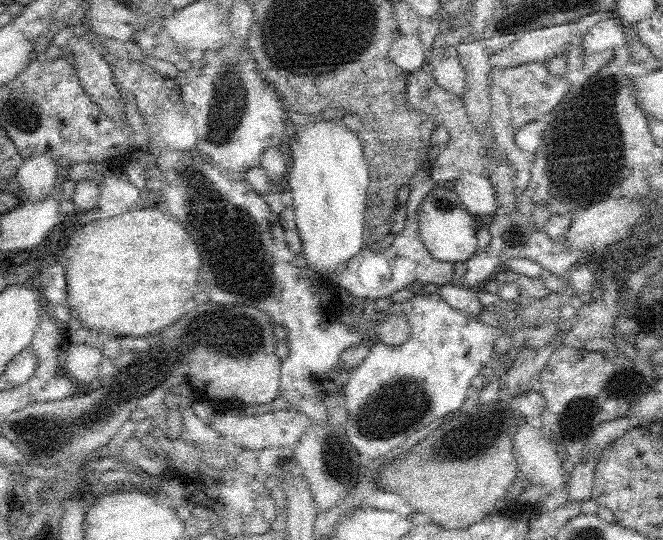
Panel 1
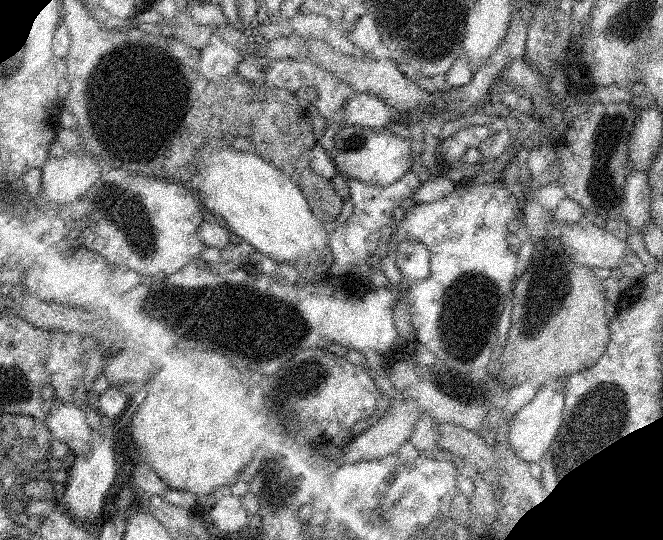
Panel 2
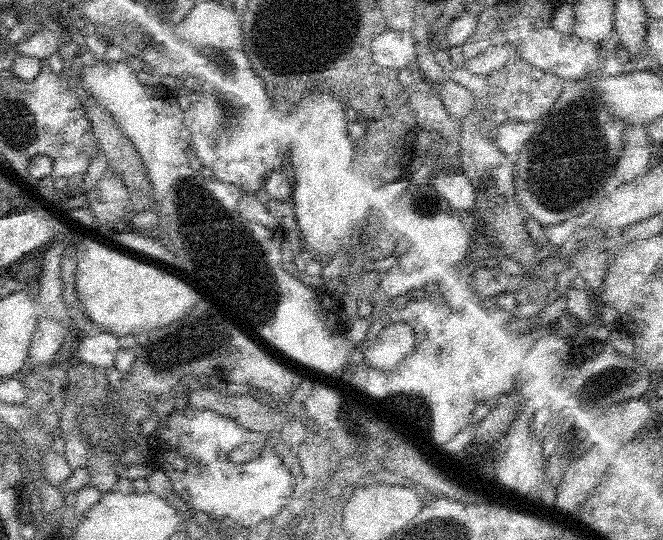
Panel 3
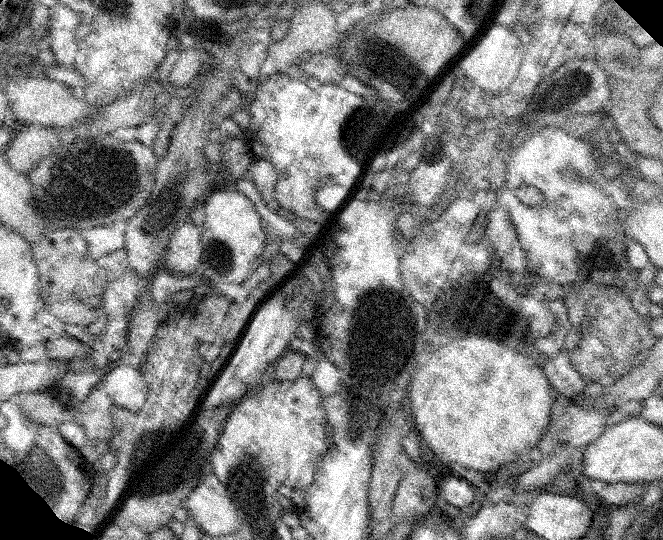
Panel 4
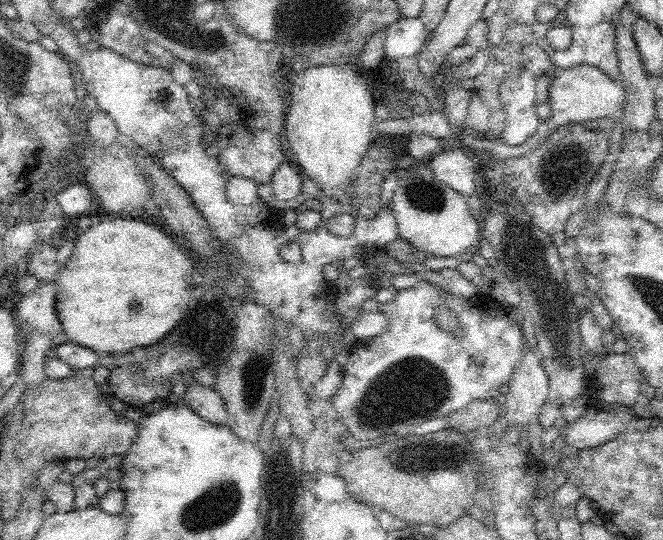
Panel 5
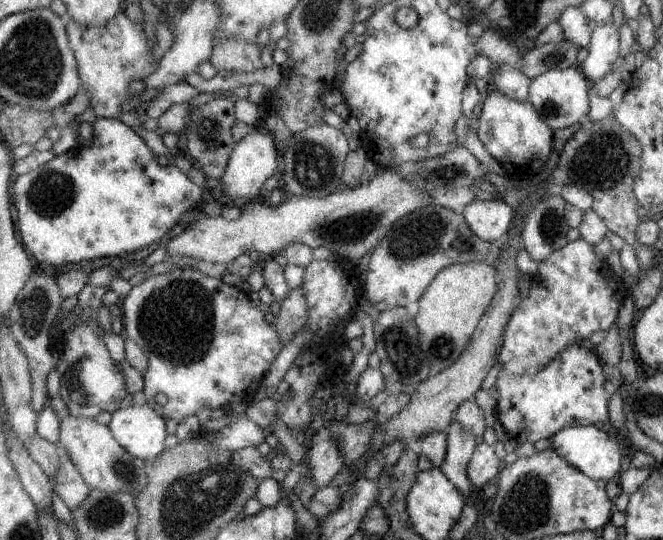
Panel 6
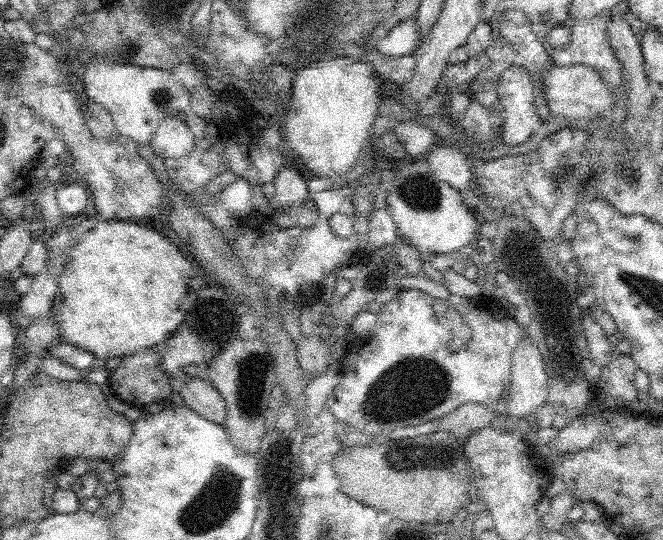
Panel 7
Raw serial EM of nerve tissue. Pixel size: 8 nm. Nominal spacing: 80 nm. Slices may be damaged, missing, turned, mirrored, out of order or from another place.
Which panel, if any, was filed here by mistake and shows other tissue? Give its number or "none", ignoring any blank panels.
6

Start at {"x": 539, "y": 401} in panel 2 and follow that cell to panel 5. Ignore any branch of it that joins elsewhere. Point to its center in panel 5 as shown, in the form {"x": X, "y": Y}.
{"x": 346, "y": 536}

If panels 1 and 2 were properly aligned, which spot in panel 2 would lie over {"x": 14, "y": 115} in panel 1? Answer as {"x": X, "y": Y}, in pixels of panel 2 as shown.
{"x": 4, "y": 394}

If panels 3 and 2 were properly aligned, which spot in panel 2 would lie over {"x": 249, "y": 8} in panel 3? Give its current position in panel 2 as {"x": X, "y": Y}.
{"x": 86, "y": 133}

